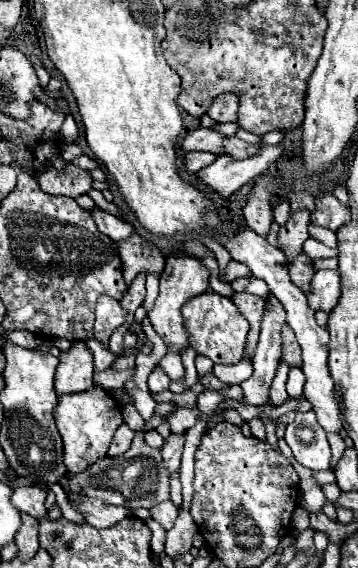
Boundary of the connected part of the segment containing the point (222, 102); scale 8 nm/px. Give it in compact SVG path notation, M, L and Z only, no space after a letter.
M222 94L208 108L208 116L214 122L236 122L238 120L238 96Z

